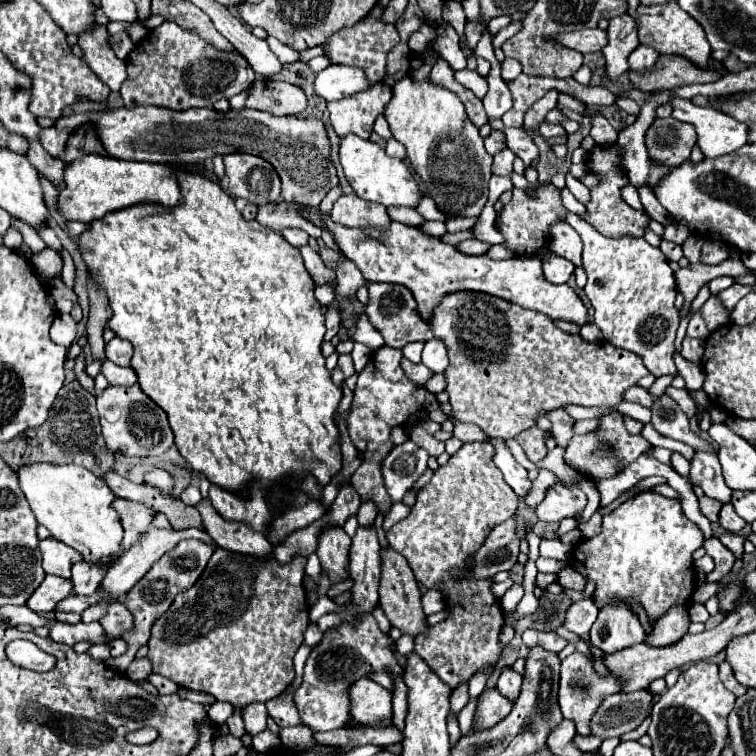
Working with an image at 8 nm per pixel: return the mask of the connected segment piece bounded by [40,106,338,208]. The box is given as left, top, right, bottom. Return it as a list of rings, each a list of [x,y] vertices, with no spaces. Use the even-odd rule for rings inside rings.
[[[138,106],[138,108],[118,108],[94,114],[70,114],[58,118],[50,128],[40,132],[40,142],[44,150],[62,158],[68,136],[76,132],[80,124],[92,124],[98,140],[102,142],[108,156],[118,160],[140,160],[140,162],[160,162],[160,164],[202,164],[216,154],[246,152],[268,160],[280,180],[282,198],[286,202],[296,202],[302,206],[318,208],[322,198],[338,186],[336,166],[330,158],[330,140],[326,126],[318,118],[298,118],[298,116],[272,116],[258,110],[242,112],[214,112],[212,108],[192,108],[186,112],[174,112],[158,106]]]

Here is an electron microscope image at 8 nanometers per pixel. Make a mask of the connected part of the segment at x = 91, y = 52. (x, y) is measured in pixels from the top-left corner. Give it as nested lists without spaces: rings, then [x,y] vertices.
[[[98,26],[94,32],[78,36],[78,46],[84,50],[84,60],[92,72],[110,86],[112,92],[118,92],[126,80],[126,64],[114,56],[108,48],[106,26]]]

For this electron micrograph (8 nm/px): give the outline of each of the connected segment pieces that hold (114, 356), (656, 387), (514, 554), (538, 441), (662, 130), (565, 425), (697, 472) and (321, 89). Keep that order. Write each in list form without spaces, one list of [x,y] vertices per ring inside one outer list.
[[[112,338],[106,344],[106,358],[118,366],[130,366],[130,356],[132,356],[132,344],[122,340],[122,338]]]
[[[660,376],[660,378],[658,378],[658,380],[648,388],[648,392],[654,396],[662,396],[662,394],[666,392],[666,388],[670,386],[672,378],[674,378],[674,376]]]
[[[511,517],[496,526],[486,544],[472,560],[472,576],[486,578],[500,570],[510,570],[520,554],[520,536],[516,535],[516,518]]]
[[[538,426],[528,428],[526,432],[518,434],[516,440],[518,440],[518,444],[524,448],[528,460],[534,462],[534,464],[536,464],[538,460],[542,460],[542,458],[546,456],[546,452],[548,452],[548,448],[546,448],[546,444],[544,444],[544,432],[542,432]]]
[[[656,118],[646,132],[646,146],[650,156],[668,168],[676,168],[688,160],[694,144],[694,126],[682,124],[674,118]]]
[[[558,410],[558,412],[550,412],[548,420],[552,422],[552,434],[554,434],[556,444],[566,446],[568,440],[574,436],[574,432],[572,432],[574,418],[566,410]]]
[[[700,450],[696,454],[690,468],[690,482],[694,486],[700,486],[708,498],[714,498],[722,504],[728,504],[732,498],[732,492],[726,488],[726,482],[722,480],[720,462],[714,452]]]
[[[332,64],[326,70],[318,72],[314,82],[316,94],[324,100],[342,100],[372,88],[362,68],[346,66],[346,64]]]

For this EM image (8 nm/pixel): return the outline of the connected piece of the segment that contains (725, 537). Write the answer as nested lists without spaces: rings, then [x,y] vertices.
[[[722,534],[722,536],[718,536],[718,540],[736,556],[736,558],[742,558],[742,554],[744,554],[744,538],[740,536],[740,534]]]

